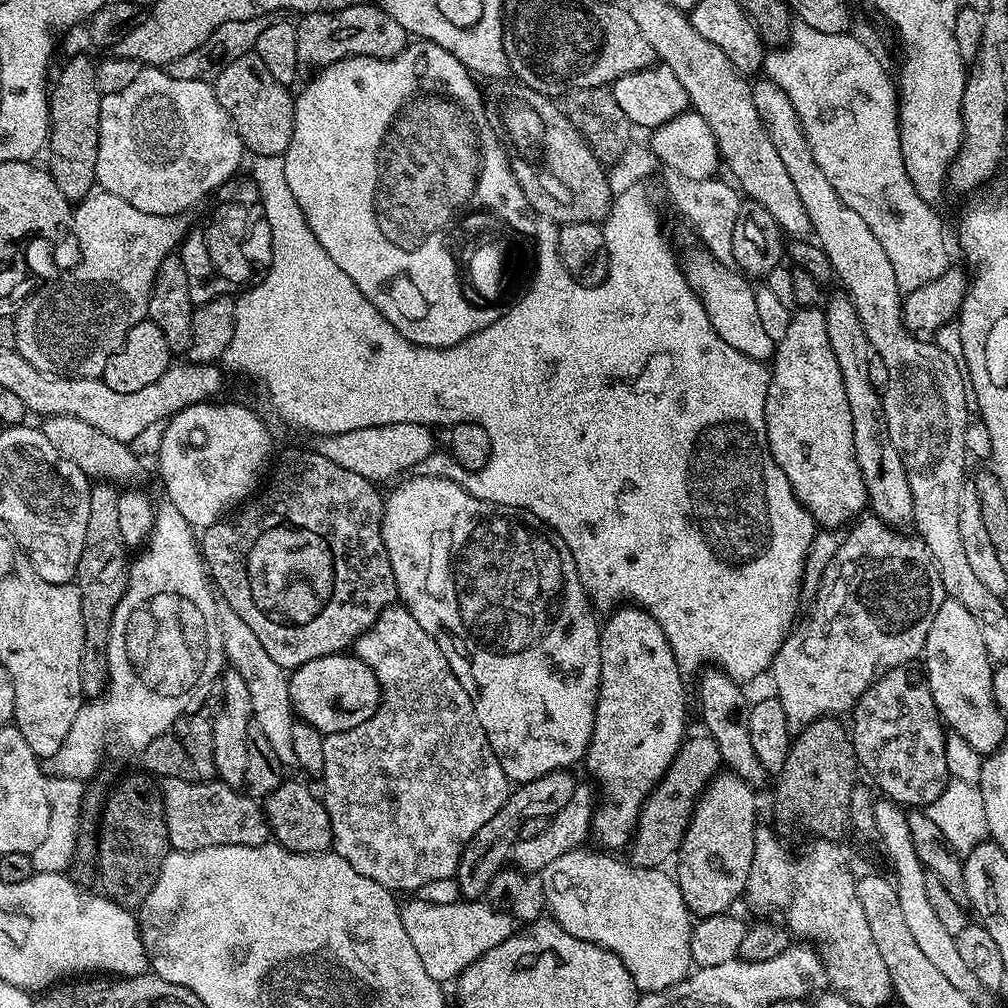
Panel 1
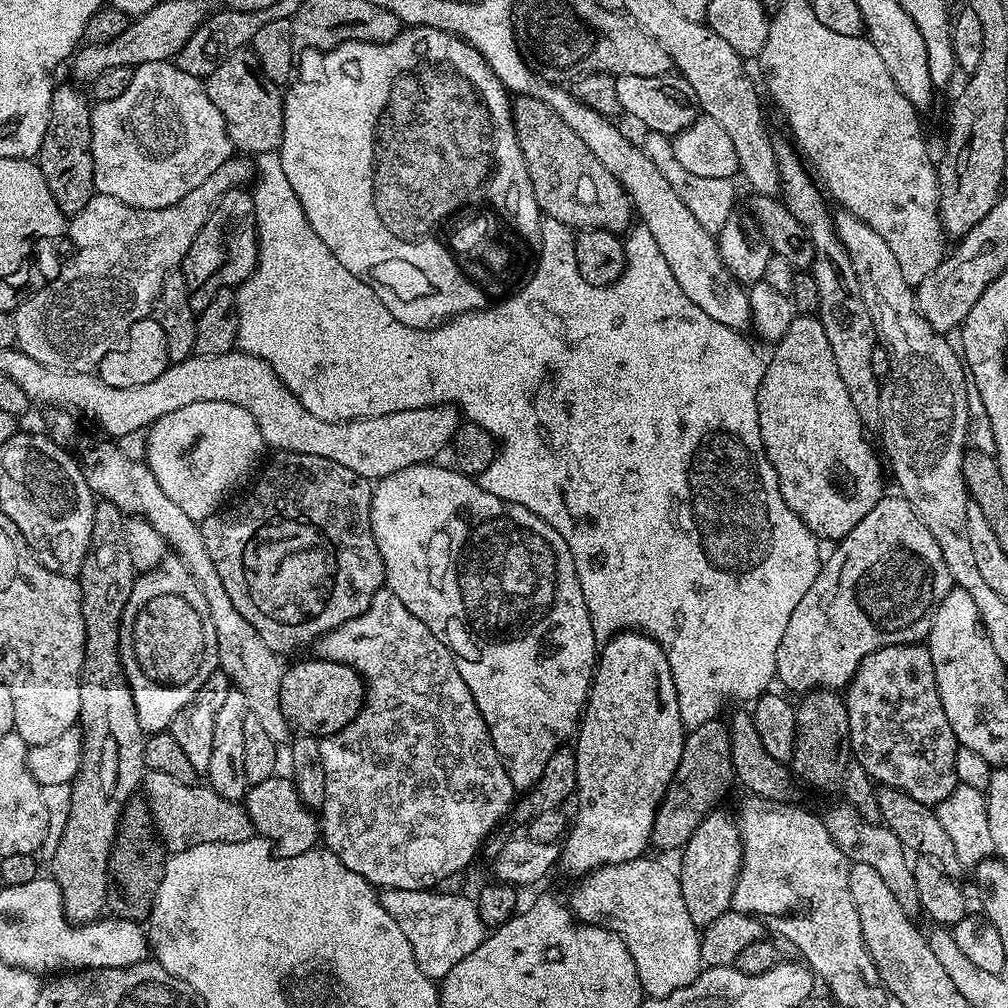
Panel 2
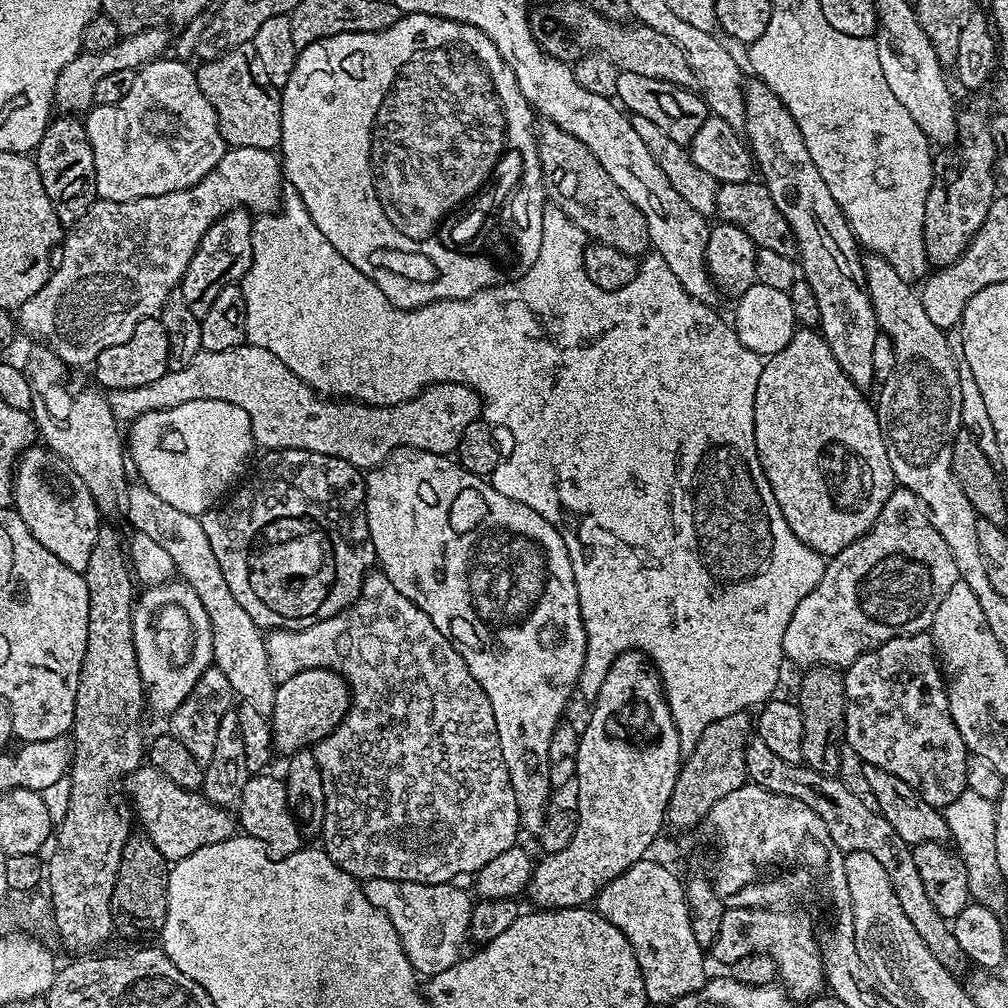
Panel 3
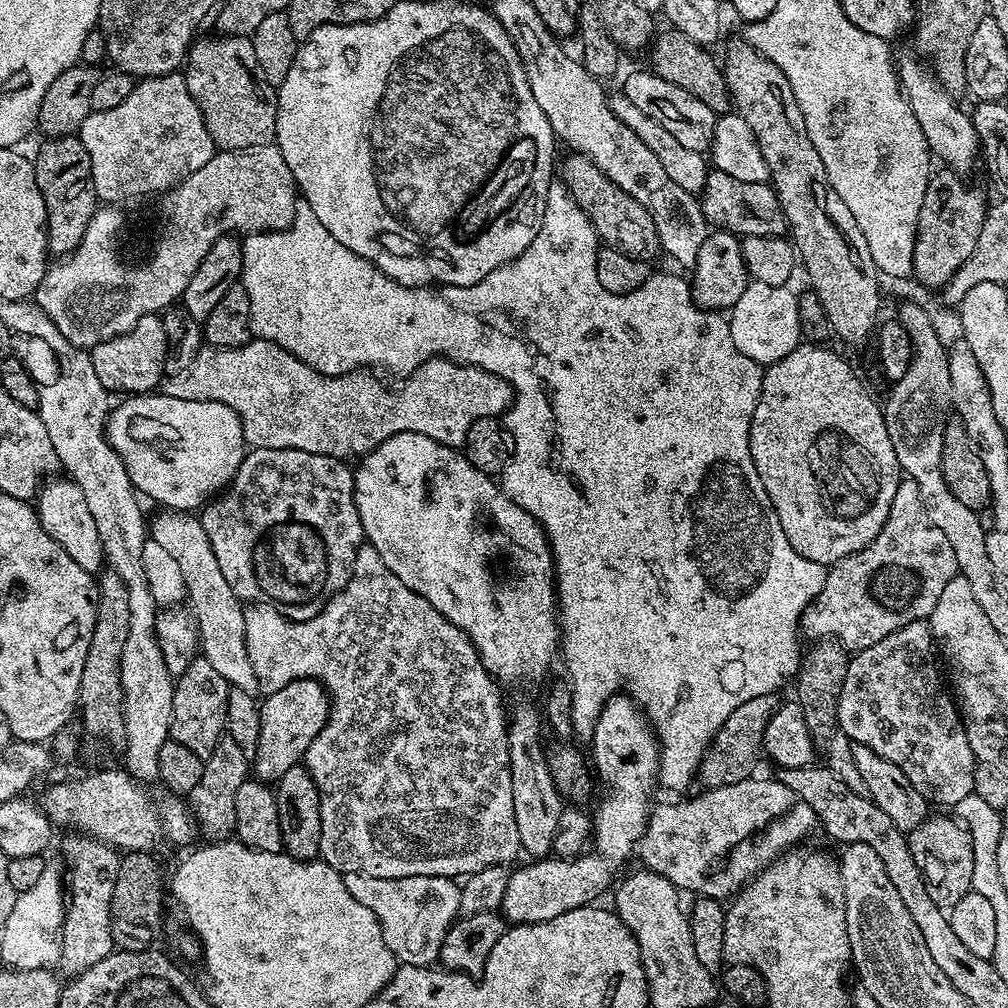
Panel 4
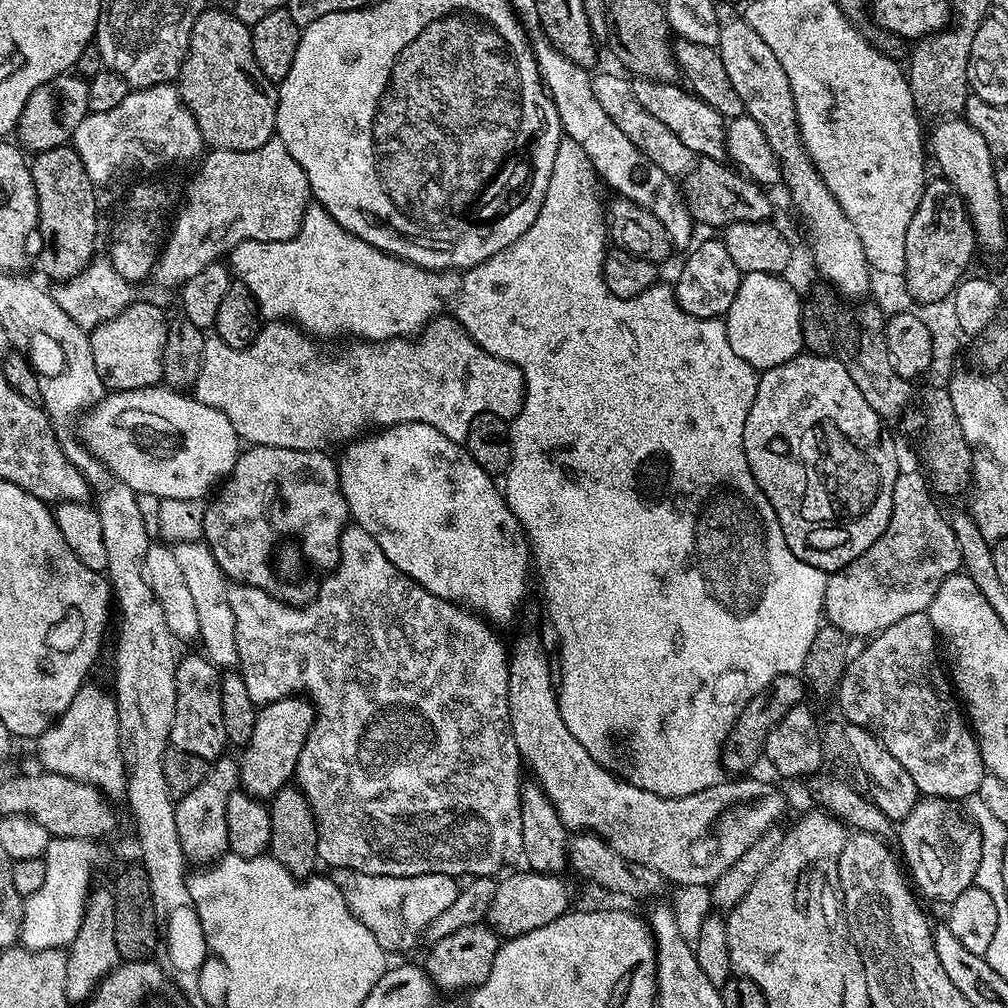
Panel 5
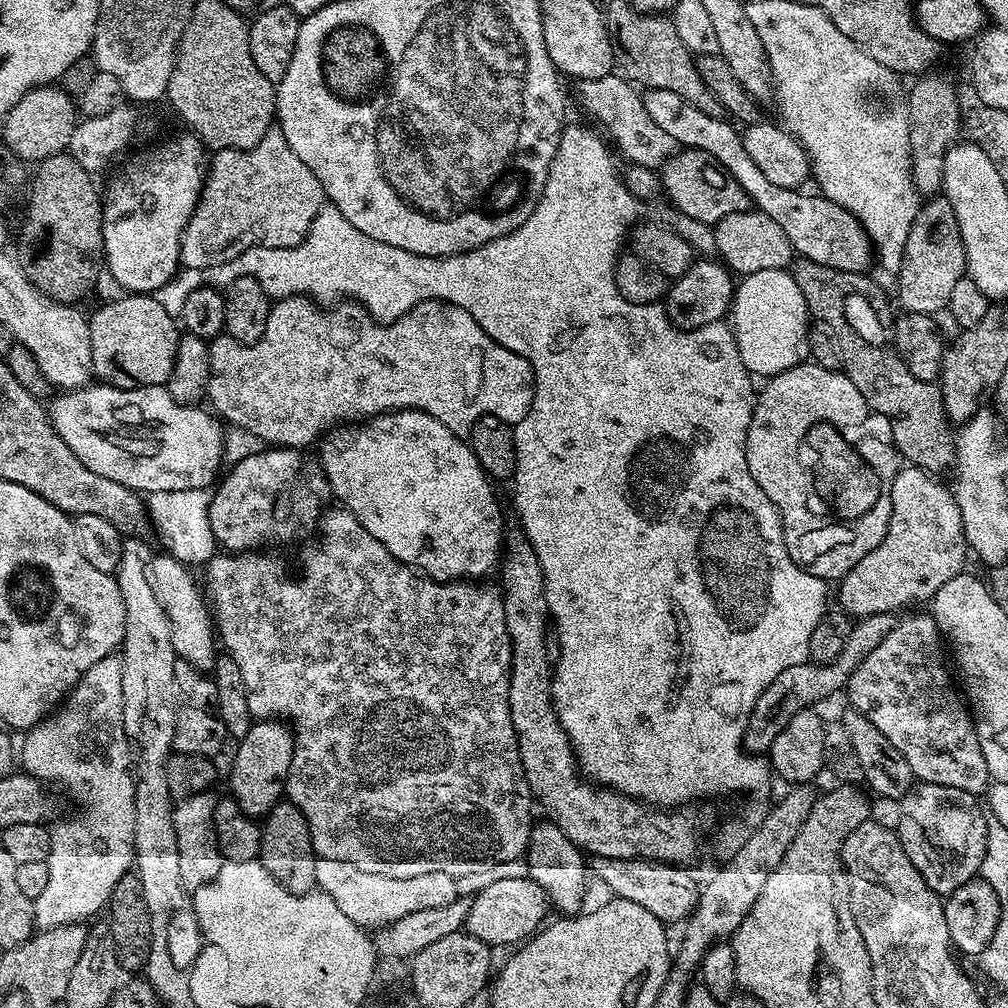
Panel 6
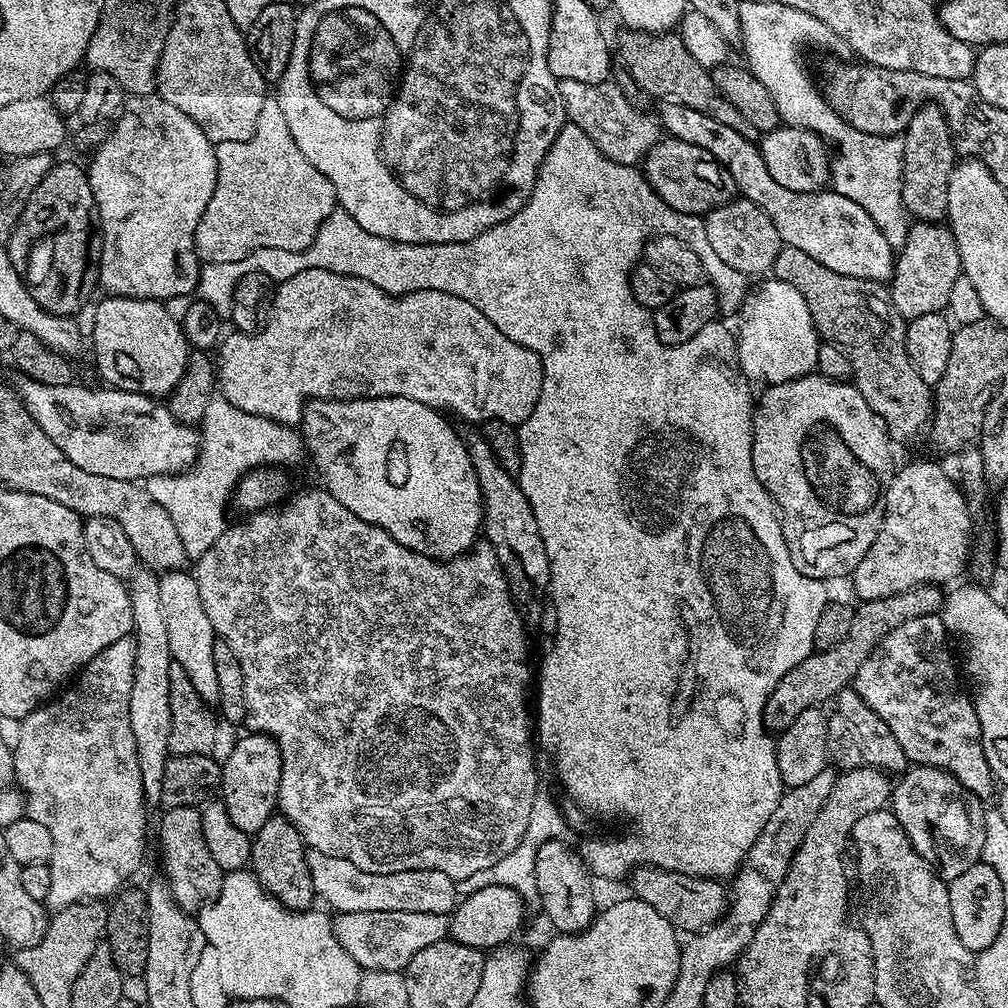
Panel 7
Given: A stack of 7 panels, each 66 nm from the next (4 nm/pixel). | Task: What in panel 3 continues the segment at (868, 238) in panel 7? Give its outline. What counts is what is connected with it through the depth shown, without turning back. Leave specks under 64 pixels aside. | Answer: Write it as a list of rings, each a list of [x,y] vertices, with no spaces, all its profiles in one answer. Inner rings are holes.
[[[621,72],[615,99],[632,116],[650,118],[650,122],[654,122],[654,126],[658,126],[658,130],[670,134],[670,138],[674,138],[674,142],[688,146],[691,145],[694,136],[698,134],[698,130],[702,130],[702,122],[706,122],[706,118],[710,115],[703,95],[697,94],[695,91],[692,93],[692,91],[691,87],[679,88],[676,84],[658,78],[645,78],[643,74]]]

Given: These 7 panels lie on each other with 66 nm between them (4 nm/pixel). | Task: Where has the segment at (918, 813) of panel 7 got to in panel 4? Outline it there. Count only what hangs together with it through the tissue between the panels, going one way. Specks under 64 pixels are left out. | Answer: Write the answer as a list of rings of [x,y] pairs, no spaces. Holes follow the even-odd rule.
[[[929,815],[914,831],[907,833],[910,854],[914,854],[918,870],[922,870],[926,891],[945,910],[951,910],[966,893],[972,891],[974,878],[974,850],[968,829],[949,816]]]

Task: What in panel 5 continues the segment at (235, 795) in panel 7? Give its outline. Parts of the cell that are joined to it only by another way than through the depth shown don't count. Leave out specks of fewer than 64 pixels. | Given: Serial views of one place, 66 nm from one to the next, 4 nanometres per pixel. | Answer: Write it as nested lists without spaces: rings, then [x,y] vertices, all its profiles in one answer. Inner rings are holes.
[[[300,694],[263,705],[256,713],[254,734],[250,734],[250,742],[243,745],[241,751],[244,753],[238,756],[239,787],[262,801],[267,801],[278,790],[289,787],[296,775],[298,754],[302,754],[302,746],[315,721],[316,709],[312,701]]]

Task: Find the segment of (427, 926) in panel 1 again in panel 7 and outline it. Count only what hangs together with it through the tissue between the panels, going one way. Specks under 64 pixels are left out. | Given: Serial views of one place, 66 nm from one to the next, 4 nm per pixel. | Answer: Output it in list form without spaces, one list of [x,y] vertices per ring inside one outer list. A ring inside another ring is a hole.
[[[308,852],[310,878],[314,878],[314,890],[321,901],[329,904],[329,909],[336,912],[361,912],[362,910],[406,910],[407,912],[429,912],[430,914],[448,914],[456,907],[457,881],[438,870],[410,870],[394,874],[370,874],[366,870],[358,870],[354,862],[346,862],[346,858],[338,858],[321,852]]]

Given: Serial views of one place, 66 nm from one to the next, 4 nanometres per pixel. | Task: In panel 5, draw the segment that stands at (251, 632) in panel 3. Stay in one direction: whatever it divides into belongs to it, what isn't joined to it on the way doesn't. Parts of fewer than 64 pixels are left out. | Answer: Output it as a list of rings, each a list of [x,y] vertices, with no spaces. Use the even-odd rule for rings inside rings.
[[[179,541],[173,545],[174,558],[177,559],[182,574],[190,589],[194,601],[194,610],[198,614],[198,644],[201,644],[203,655],[208,661],[221,670],[232,670],[239,665],[238,640],[234,612],[230,610],[228,601],[229,581],[218,566],[212,549],[203,541]]]

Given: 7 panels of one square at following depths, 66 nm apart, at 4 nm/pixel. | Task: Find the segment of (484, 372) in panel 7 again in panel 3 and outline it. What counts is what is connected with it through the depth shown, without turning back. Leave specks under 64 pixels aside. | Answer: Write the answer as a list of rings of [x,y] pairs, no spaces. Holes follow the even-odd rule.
[[[247,342],[230,350],[218,350],[217,352],[202,350],[197,356],[190,358],[190,362],[186,366],[182,366],[182,370],[169,370],[166,374],[162,374],[162,378],[150,382],[150,386],[113,388],[107,393],[106,399],[113,415],[120,422],[134,421],[143,412],[150,410],[166,410],[170,406],[182,406],[182,402],[194,402],[195,400],[230,402],[234,406],[246,410],[246,415],[250,418],[253,441],[259,447],[261,444],[261,449],[310,450],[314,454],[342,458],[361,470],[380,467],[398,448],[417,448],[439,456],[455,453],[458,442],[462,438],[462,430],[466,430],[466,426],[470,426],[470,422],[481,419],[482,416],[480,393],[466,387],[465,384],[429,384],[413,400],[407,400],[389,408],[373,408],[371,404],[353,402],[347,398],[325,398],[321,393],[315,392],[309,384],[295,376],[291,367],[283,364],[274,354],[270,354],[270,350]]]

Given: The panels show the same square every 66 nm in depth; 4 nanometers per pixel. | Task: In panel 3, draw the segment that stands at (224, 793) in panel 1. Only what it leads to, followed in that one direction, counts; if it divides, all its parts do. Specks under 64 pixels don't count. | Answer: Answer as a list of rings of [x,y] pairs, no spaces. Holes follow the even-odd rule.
[[[141,766],[126,781],[127,795],[130,797],[130,808],[140,819],[143,835],[158,846],[158,850],[169,862],[175,862],[194,854],[202,846],[210,846],[214,842],[226,842],[237,835],[238,820],[229,809],[214,806],[200,792],[182,790],[182,786],[174,786],[166,774],[154,770],[150,766]]]

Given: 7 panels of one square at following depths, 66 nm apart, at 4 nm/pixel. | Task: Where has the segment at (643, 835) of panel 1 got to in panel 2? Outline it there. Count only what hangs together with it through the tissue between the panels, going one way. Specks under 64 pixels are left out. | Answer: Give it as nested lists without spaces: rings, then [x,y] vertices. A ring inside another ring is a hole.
[[[717,718],[691,729],[684,738],[678,770],[656,811],[651,847],[661,848],[664,852],[674,851],[673,853],[683,849],[684,843],[692,837],[694,830],[698,830],[698,826],[719,805],[716,803],[727,794],[728,787],[733,787],[733,784],[727,723]]]

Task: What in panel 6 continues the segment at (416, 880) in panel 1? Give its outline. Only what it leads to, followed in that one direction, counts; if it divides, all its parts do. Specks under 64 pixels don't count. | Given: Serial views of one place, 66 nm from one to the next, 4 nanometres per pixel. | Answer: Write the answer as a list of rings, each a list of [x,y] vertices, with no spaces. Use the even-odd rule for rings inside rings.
[[[343,506],[329,507],[322,516],[322,532],[324,528],[324,544],[317,548],[312,548],[308,552],[308,557],[304,560],[304,565],[300,568],[300,577],[288,576],[284,569],[284,564],[276,556],[263,556],[263,551],[253,550],[239,554],[216,554],[208,561],[206,571],[208,571],[208,590],[206,586],[206,600],[214,613],[214,624],[218,629],[219,639],[226,647],[227,655],[238,662],[238,670],[242,670],[242,682],[246,682],[246,702],[250,706],[250,714],[256,720],[278,720],[287,718],[290,721],[292,730],[292,761],[288,771],[288,782],[286,785],[287,799],[292,801],[294,806],[306,818],[306,826],[310,826],[310,838],[312,845],[319,859],[334,858],[334,862],[350,862],[350,866],[358,866],[358,870],[366,870],[366,874],[386,874],[386,878],[415,878],[418,874],[450,874],[457,878],[463,876],[479,877],[484,870],[490,870],[490,866],[505,864],[511,860],[519,860],[528,851],[528,835],[532,832],[534,817],[532,817],[532,808],[534,809],[534,797],[528,783],[524,777],[524,767],[522,758],[518,752],[518,738],[514,734],[514,722],[510,718],[510,666],[512,665],[512,643],[510,634],[506,630],[506,614],[504,613],[504,598],[499,591],[496,592],[488,585],[488,582],[469,582],[467,579],[453,580],[451,582],[441,582],[439,580],[429,580],[427,576],[419,571],[413,570],[407,564],[396,560],[354,518],[354,514],[349,512]]]

